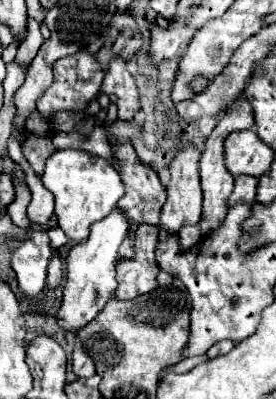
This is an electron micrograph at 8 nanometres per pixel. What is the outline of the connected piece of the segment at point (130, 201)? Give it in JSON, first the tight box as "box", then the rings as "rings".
{"box":[109,139,165,259],"rings":[[[109,139],[109,143],[111,143],[113,149],[115,149],[115,157],[121,161],[121,167],[119,167],[117,171],[121,173],[123,185],[125,185],[125,195],[119,199],[117,207],[123,207],[123,209],[127,211],[129,225],[131,225],[129,237],[123,241],[123,245],[121,245],[121,249],[119,249],[119,257],[127,259],[127,257],[133,257],[133,241],[131,241],[131,231],[133,231],[133,227],[139,225],[139,223],[149,223],[149,225],[157,225],[157,223],[159,223],[159,213],[161,213],[161,207],[163,207],[163,203],[165,203],[165,187],[161,185],[157,173],[153,173],[149,167],[145,167],[145,165],[139,161],[139,157],[137,157],[137,153],[133,151],[133,145],[131,145],[131,143],[121,143],[121,145],[117,145],[115,139]]]}

